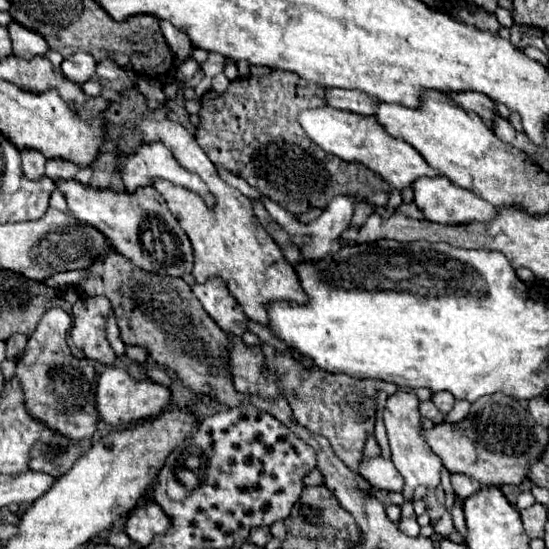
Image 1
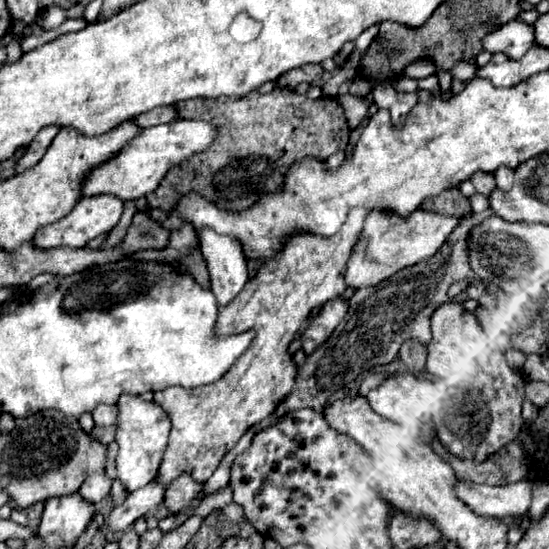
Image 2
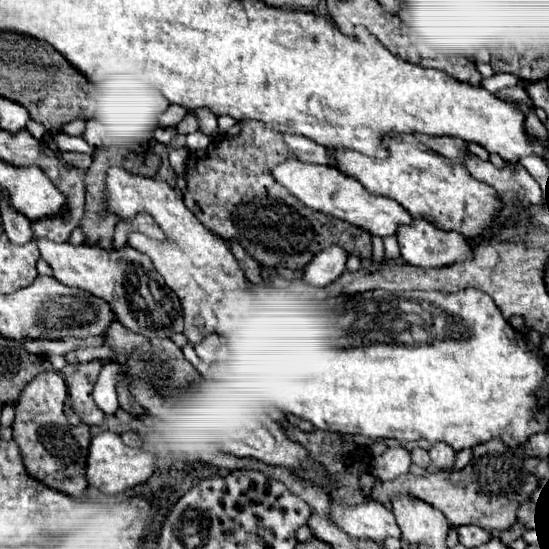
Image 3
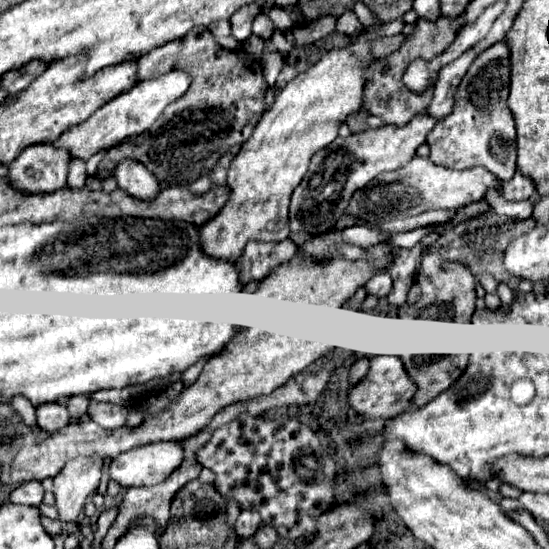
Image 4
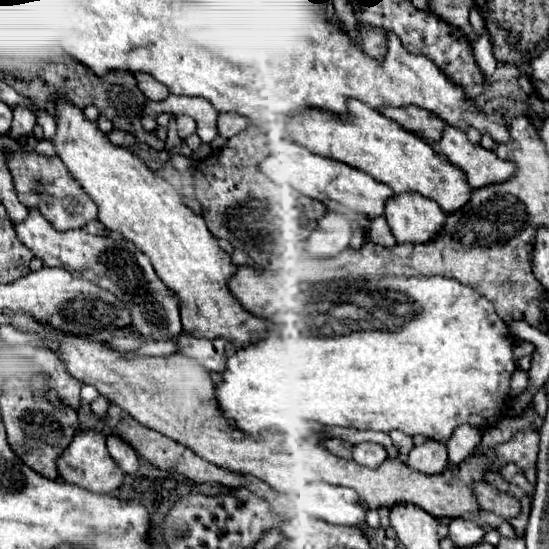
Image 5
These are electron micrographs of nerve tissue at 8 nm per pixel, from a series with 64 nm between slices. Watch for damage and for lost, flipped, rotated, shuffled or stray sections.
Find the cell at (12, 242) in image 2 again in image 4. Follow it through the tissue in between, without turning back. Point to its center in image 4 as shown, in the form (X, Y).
(59, 99)

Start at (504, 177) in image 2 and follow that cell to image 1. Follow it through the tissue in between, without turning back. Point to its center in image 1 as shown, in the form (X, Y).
(33, 163)

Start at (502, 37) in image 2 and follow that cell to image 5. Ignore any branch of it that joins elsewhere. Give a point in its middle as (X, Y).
(25, 121)

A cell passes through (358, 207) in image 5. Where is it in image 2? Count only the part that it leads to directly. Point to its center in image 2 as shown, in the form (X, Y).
(137, 171)

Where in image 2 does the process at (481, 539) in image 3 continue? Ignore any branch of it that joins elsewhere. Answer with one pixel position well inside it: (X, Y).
(96, 488)

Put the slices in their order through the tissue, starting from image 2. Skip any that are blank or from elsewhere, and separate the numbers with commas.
2, 1, 3, 4, 5

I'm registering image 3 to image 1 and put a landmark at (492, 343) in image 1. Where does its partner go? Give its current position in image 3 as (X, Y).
(485, 390)

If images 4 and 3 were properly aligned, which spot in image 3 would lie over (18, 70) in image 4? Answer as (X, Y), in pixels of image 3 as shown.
(433, 131)

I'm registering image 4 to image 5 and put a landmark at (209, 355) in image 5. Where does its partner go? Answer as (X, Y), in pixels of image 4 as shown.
(260, 257)

